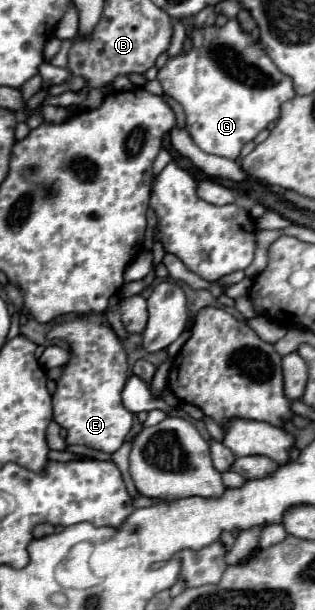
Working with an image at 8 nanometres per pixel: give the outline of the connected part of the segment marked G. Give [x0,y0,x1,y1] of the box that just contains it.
[157,18,295,160]

